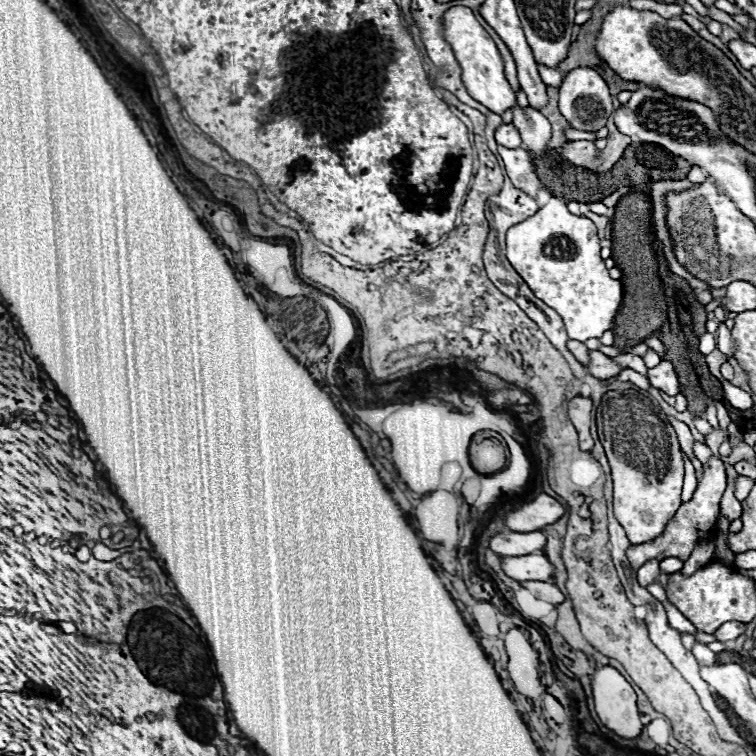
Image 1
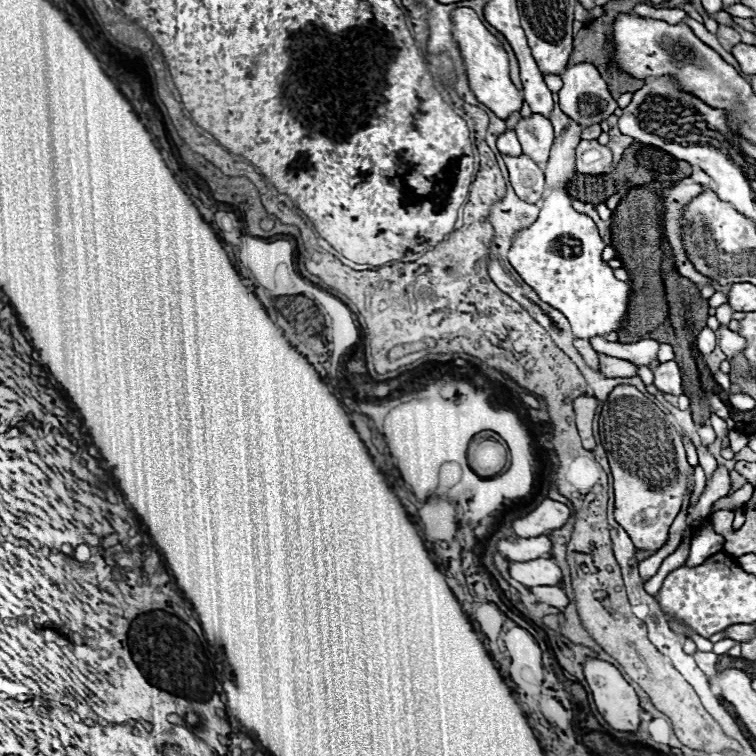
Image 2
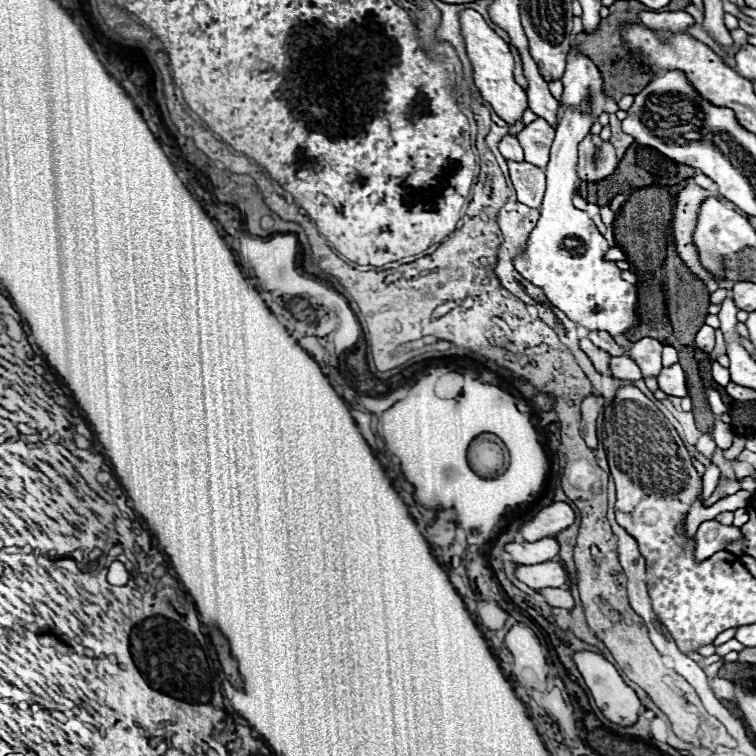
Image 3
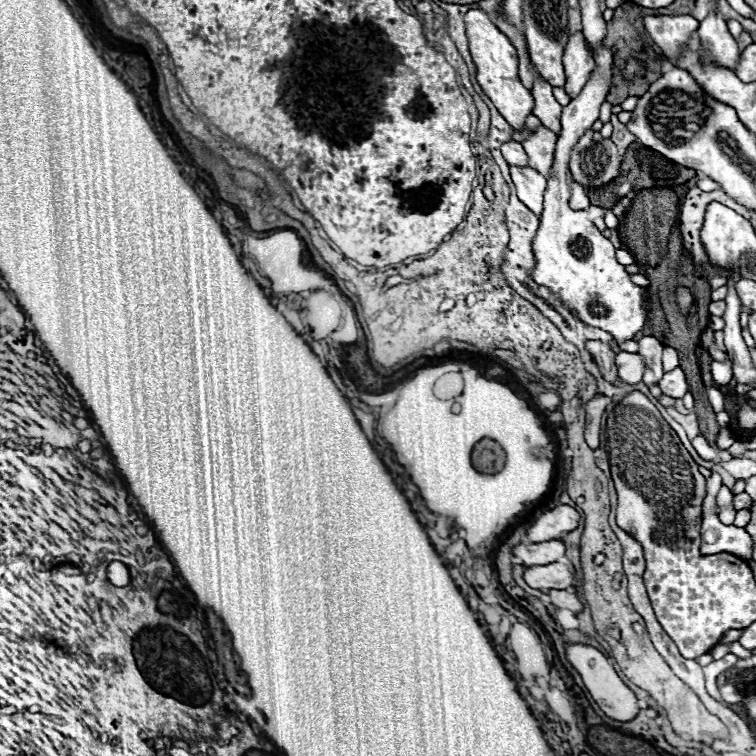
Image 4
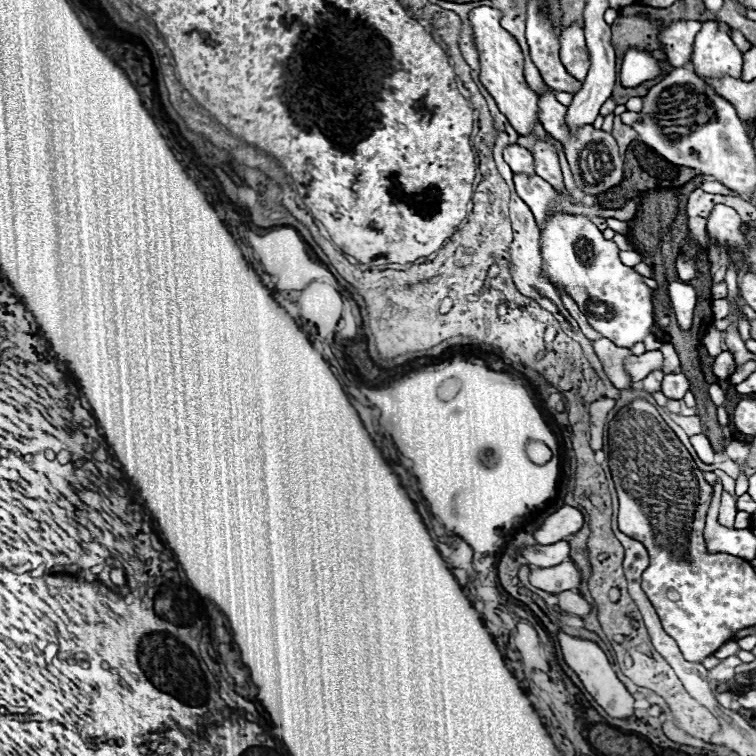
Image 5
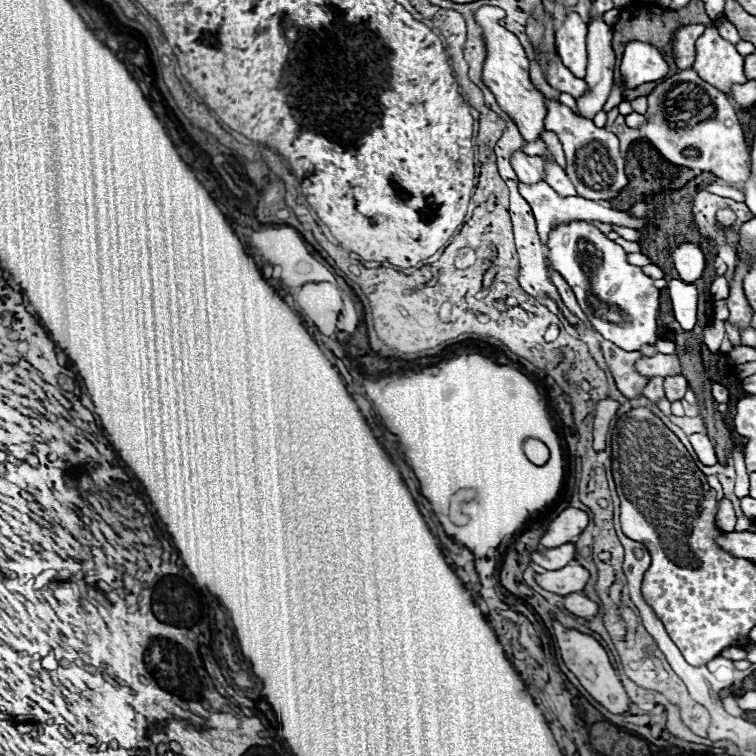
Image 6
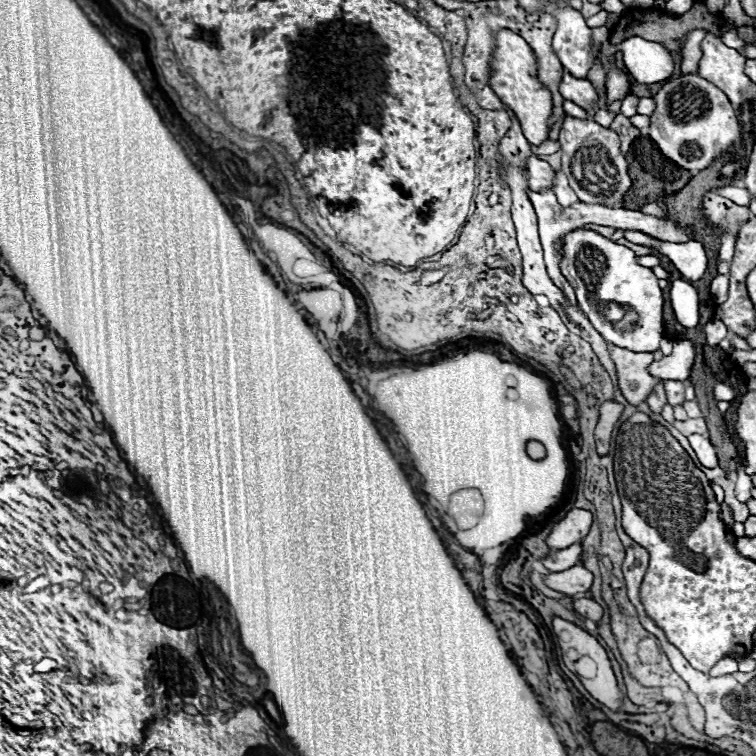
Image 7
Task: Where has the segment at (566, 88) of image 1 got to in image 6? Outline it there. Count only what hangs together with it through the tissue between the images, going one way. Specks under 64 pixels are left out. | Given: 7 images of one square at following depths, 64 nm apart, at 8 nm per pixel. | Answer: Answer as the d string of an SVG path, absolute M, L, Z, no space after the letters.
M568 14L564 26L556 32L556 52L564 66L576 76L584 78L586 74L586 24L578 14Z

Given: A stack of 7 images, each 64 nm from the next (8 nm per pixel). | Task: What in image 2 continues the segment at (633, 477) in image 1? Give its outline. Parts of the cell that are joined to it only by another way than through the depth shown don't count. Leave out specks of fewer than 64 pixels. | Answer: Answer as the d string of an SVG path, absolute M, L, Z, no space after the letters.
M618 386L610 392L608 400L602 404L600 412L604 438L602 444L608 452L608 462L614 476L614 518L616 522L628 532L636 548L658 550L668 540L668 530L674 518L682 508L682 496L686 492L690 464L686 462L686 452L682 446L682 436L674 428L674 424L666 418L666 414L648 400L640 390L634 386Z

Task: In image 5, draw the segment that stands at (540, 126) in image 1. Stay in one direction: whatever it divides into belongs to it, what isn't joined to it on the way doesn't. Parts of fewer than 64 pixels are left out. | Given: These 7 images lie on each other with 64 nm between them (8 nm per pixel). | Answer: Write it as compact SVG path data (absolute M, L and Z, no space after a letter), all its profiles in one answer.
M536 140L536 144L530 148L532 156L534 156L534 170L538 176L542 176L544 180L548 180L552 186L556 188L564 188L562 182L562 172L560 172L560 164L558 164L558 156L556 156L556 148L550 140Z

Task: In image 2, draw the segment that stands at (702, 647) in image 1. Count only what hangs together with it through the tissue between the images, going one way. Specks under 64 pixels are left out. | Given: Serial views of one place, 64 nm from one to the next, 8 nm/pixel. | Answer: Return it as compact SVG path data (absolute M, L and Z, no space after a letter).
M696 650L694 660L696 660L698 668L700 668L700 670L704 670L706 674L714 674L714 672L716 672L718 656L716 656L714 652L700 652L700 650Z

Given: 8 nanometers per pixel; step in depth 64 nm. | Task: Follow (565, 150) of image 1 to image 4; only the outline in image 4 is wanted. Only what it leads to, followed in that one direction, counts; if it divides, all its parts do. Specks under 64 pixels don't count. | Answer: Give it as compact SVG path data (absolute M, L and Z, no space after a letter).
M588 130L572 152L570 170L574 174L574 180L586 188L608 184L608 180L614 180L620 170L616 146L612 140L604 140L600 132Z

